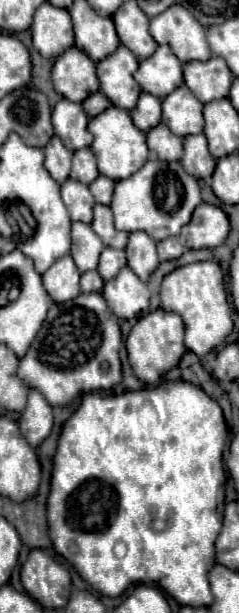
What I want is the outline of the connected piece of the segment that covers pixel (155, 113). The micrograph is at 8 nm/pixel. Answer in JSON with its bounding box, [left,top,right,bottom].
[130,92,162,132]

